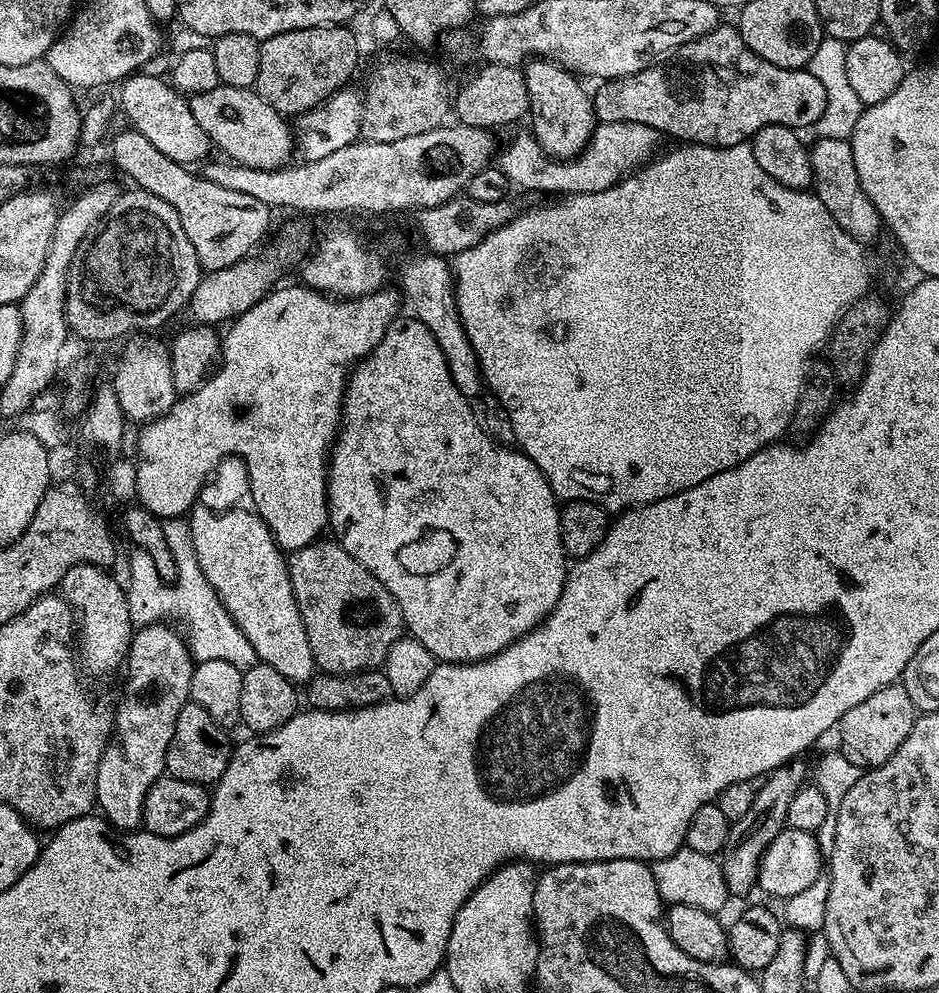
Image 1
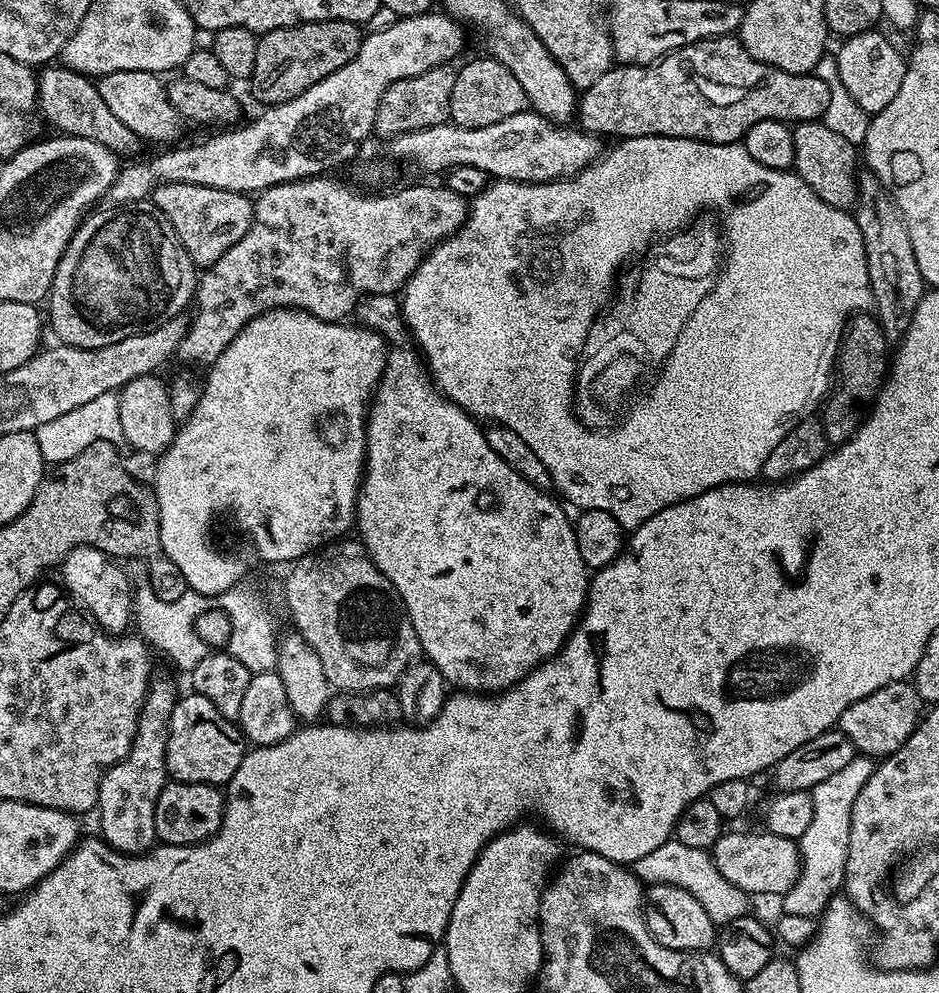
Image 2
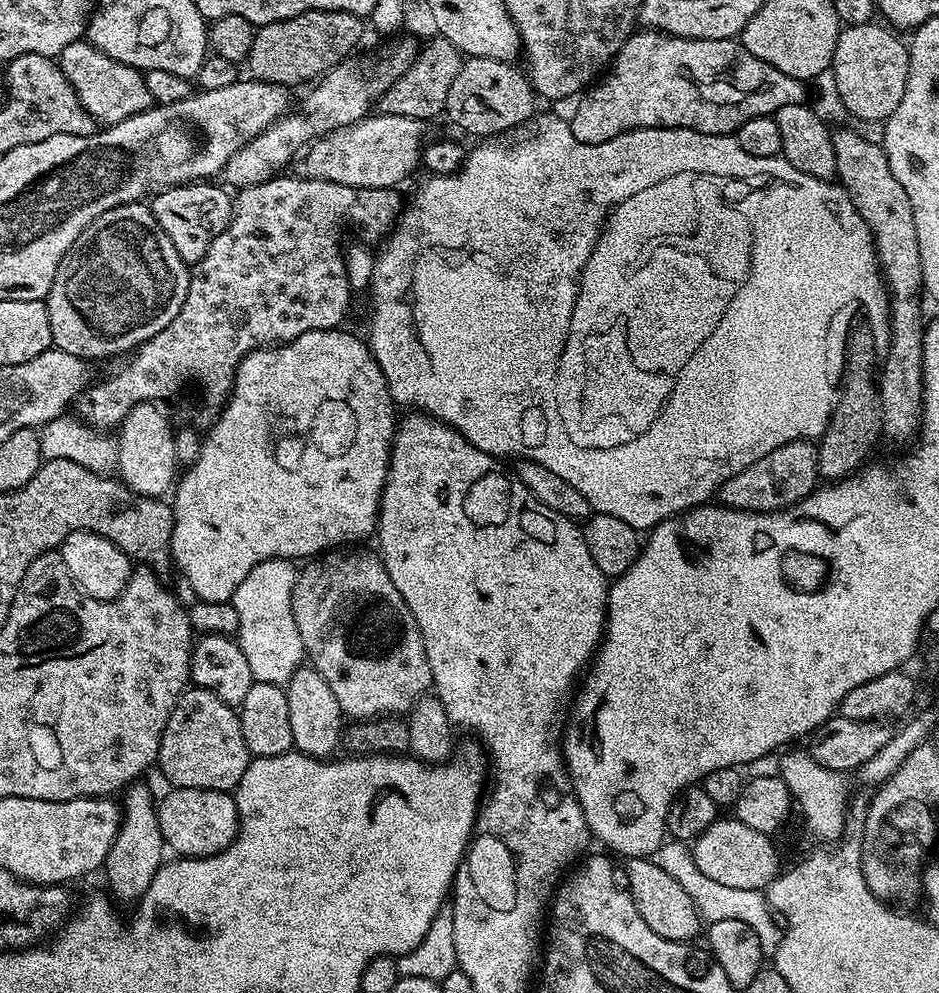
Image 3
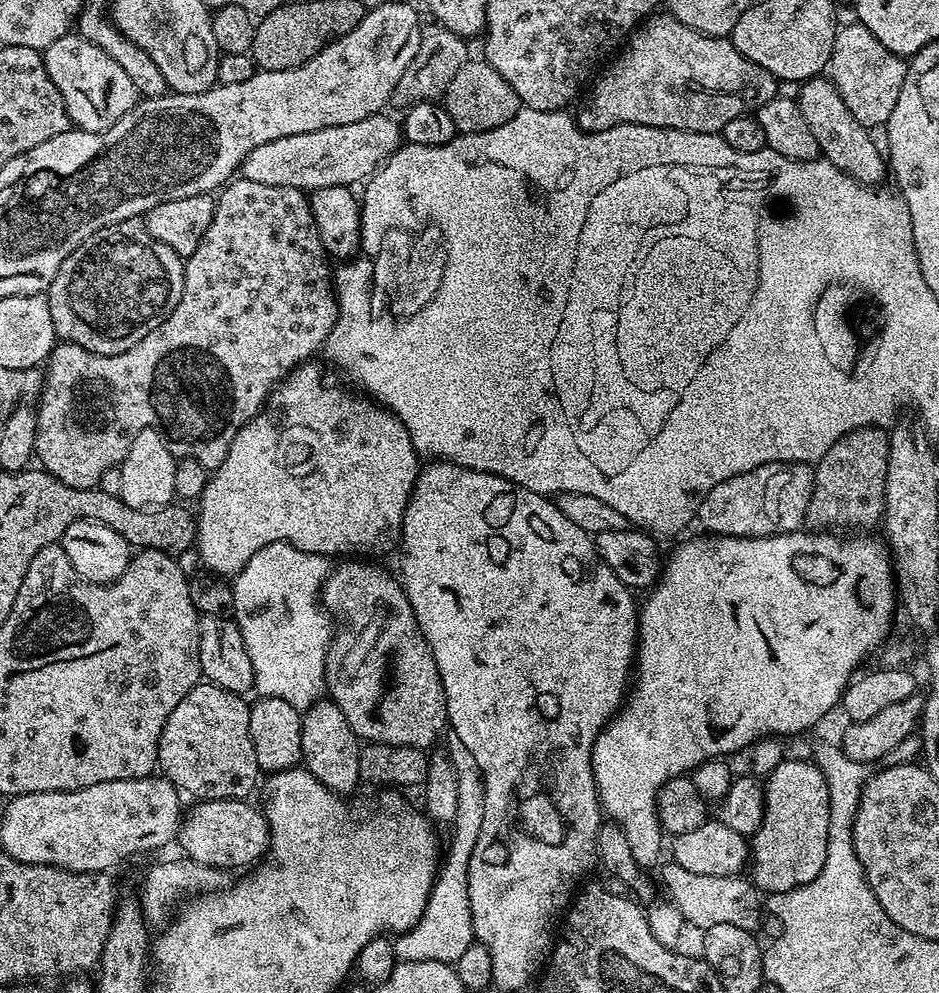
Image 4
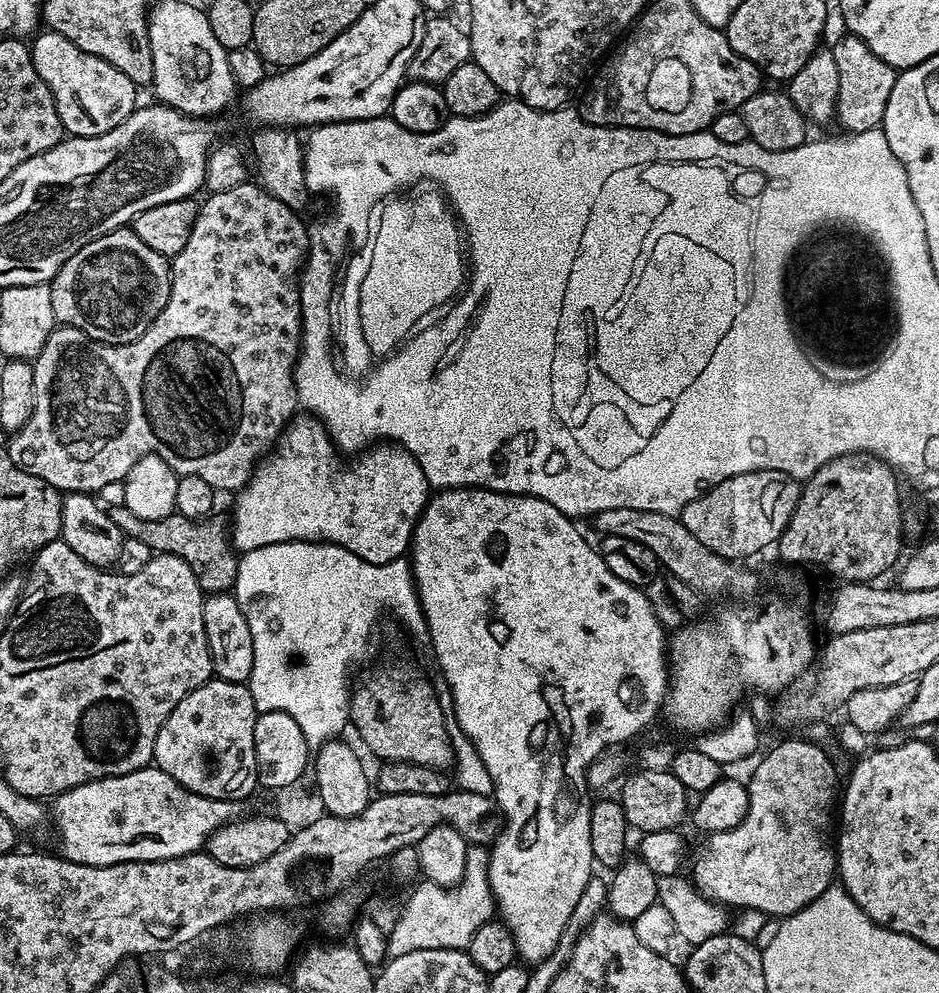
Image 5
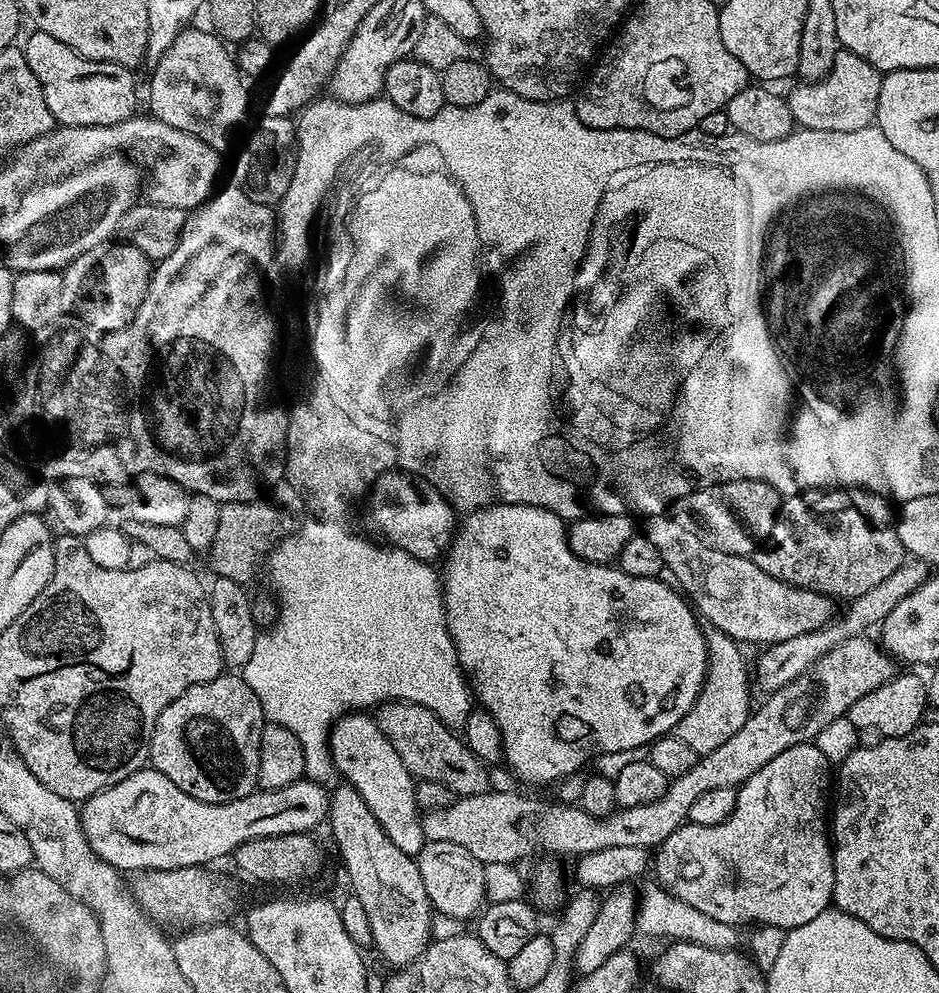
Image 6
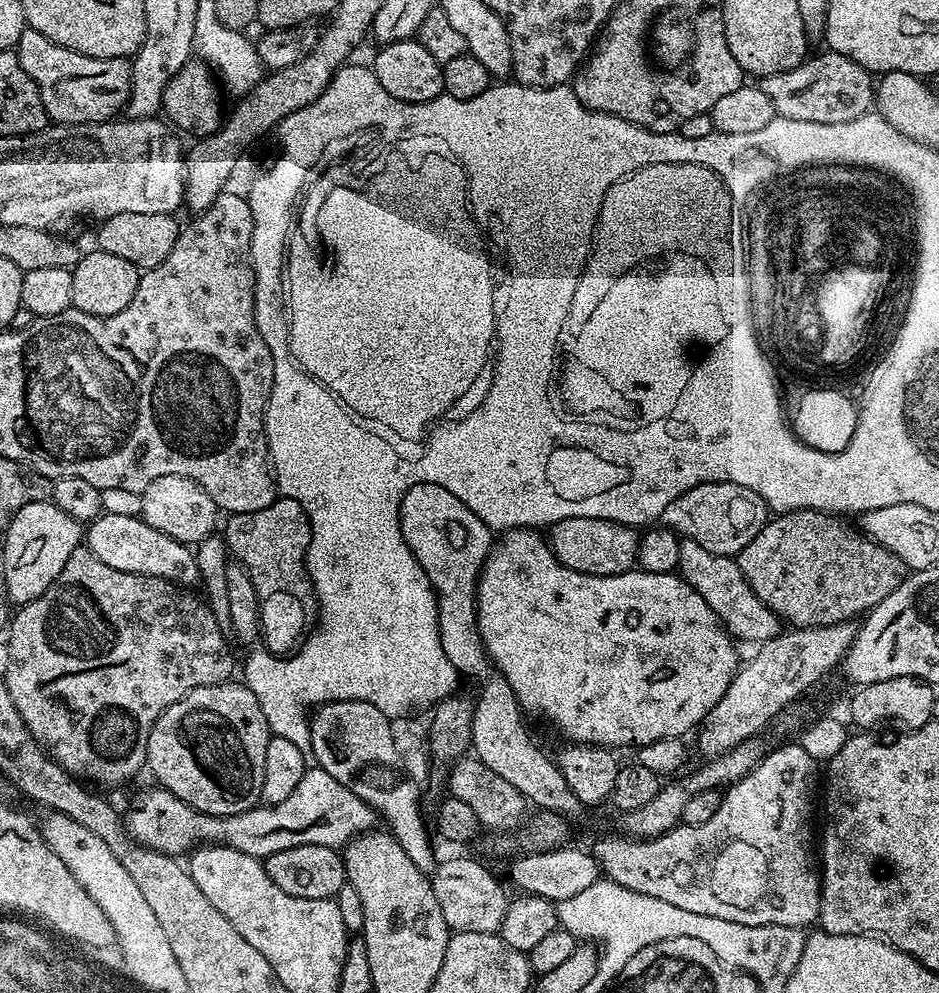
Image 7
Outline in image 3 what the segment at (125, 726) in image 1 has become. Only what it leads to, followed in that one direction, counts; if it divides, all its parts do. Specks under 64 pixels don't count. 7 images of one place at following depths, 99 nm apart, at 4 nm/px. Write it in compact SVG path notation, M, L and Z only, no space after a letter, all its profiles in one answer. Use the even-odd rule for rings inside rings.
M133 782L123 789L122 815L119 821L119 828L116 840L110 846L110 854L106 854L103 875L108 875L107 891L117 901L132 900L139 901L141 894L150 886L154 874L166 863L166 845L162 838L162 830L158 826L156 817L157 797L152 797L150 789L144 782Z

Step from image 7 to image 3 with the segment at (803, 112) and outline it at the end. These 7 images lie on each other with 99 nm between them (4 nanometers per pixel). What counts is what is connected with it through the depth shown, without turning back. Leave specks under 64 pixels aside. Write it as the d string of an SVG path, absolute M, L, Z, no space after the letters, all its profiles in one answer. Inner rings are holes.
M876 23L841 27L830 71L834 74L834 82L838 82L838 94L849 117L884 122L890 114L894 114L894 110L898 110L898 102L902 102L902 94L906 94L910 58L908 44L900 41L891 27Z

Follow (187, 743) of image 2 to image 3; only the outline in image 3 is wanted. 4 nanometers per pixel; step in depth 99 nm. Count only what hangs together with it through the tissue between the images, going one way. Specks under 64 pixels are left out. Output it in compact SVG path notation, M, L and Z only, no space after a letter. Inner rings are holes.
M189 687L174 706L160 743L158 769L160 768L161 774L169 780L169 785L172 788L232 792L238 786L238 782L242 782L242 774L246 774L249 759L250 753L246 746L246 738L242 738L242 726L237 709L222 702L218 694L210 694L210 690Z

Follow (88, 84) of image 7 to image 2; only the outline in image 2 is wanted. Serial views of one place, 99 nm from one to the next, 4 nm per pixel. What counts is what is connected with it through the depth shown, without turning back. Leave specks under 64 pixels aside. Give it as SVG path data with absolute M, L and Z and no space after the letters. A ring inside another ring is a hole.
M118 70L114 74L99 77L98 87L102 94L102 102L110 106L110 111L115 114L141 141L172 140L180 132L182 118L170 106L168 90L163 80L157 73L143 72L142 70Z

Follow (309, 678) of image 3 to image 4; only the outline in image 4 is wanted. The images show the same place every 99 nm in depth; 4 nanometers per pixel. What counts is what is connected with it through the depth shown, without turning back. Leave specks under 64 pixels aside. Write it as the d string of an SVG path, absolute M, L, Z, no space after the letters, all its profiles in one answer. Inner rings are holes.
M321 698L309 708L303 709L300 725L302 726L302 764L322 786L332 792L349 794L361 783L360 750L361 741L350 730L346 722L346 714L338 710L331 698Z

